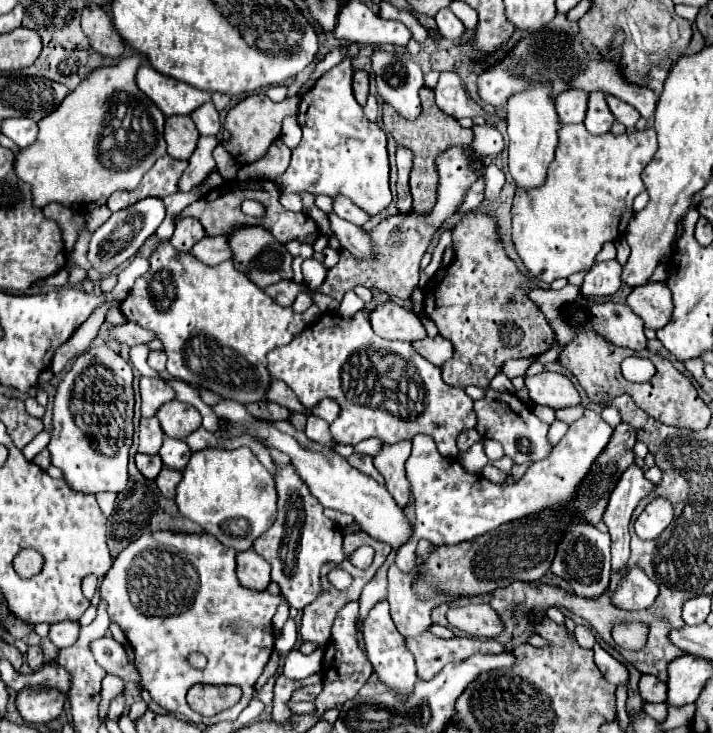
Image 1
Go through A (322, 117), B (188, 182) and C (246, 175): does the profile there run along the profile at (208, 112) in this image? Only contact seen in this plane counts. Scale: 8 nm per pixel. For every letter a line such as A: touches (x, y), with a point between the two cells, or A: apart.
A: apart
B: touches (209, 134)
C: apart

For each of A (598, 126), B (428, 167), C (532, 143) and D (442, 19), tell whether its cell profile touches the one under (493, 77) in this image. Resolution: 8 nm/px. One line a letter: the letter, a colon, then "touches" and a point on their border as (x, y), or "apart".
A: touches (597, 90)
B: apart
C: touches (528, 89)
D: apart

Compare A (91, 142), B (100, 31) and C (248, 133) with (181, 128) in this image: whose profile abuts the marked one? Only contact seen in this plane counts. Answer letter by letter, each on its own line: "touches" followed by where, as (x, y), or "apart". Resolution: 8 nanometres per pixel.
A: touches (163, 136)
B: apart
C: apart

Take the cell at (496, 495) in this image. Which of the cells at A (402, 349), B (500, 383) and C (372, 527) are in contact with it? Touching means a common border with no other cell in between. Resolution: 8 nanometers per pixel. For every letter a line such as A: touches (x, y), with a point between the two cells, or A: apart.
A: touches (435, 445)
B: apart
C: touches (410, 539)

